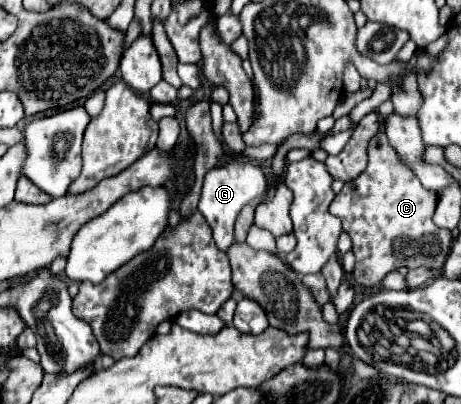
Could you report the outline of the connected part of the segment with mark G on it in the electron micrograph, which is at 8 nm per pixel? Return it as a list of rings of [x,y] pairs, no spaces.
[[[233,160],[225,166],[215,166],[211,172],[207,172],[203,180],[203,190],[201,190],[201,200],[199,200],[199,212],[205,216],[207,224],[213,230],[213,240],[219,250],[227,252],[227,248],[233,244],[233,224],[235,218],[239,216],[241,208],[261,196],[265,190],[265,174],[261,166],[253,162],[243,162],[243,160]]]

